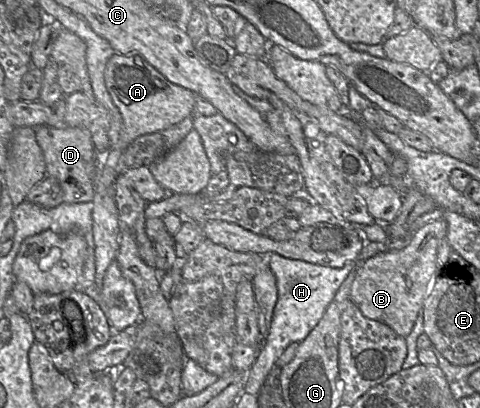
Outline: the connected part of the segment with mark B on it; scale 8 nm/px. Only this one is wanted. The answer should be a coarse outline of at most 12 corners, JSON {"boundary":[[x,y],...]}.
{"boundary":[[444,218],[361,263],[350,299],[411,333],[438,268]]}

